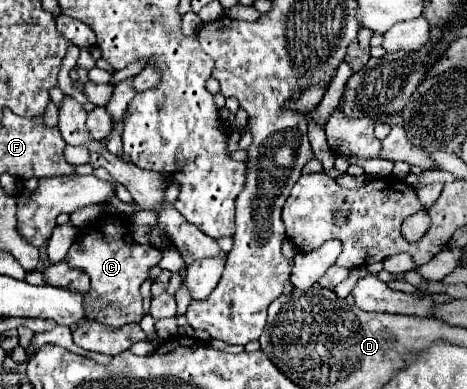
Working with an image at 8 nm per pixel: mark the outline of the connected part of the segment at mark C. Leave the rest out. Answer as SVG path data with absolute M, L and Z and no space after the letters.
M105 218L105 220L95 222L93 226L89 226L79 236L79 240L73 242L65 260L71 266L81 268L89 274L89 278L91 278L89 294L95 294L95 298L103 298L103 302L105 302L103 306L107 306L107 310L95 310L95 318L91 318L91 320L99 320L113 328L119 328L129 322L141 322L141 318L143 318L141 300L143 298L139 294L139 286L147 278L149 268L159 264L159 250L155 246L137 244L133 240L129 228L121 220Z

